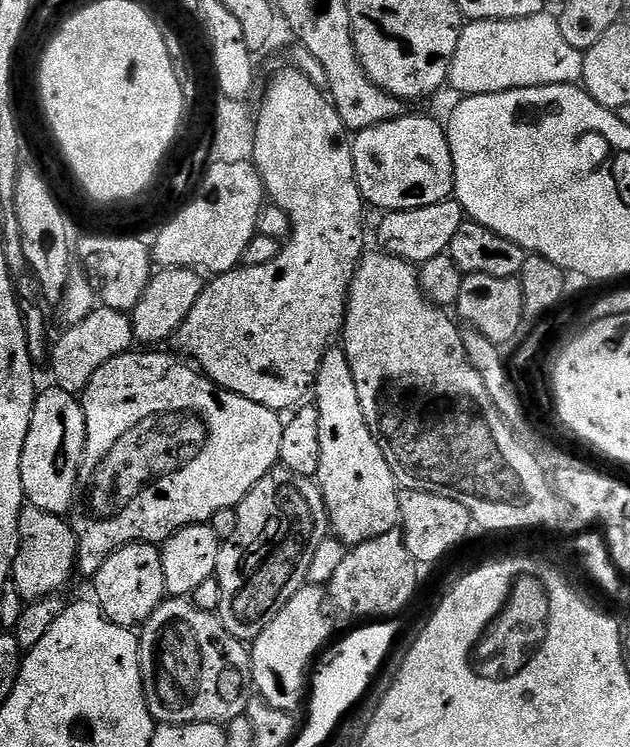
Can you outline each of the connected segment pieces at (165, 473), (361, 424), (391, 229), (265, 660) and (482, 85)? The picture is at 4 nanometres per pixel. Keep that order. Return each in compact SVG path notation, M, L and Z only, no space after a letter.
M164 350L136 351L124 351L120 356L106 362L90 379L88 388L82 393L88 437L86 438L84 461L80 467L78 499L73 504L70 513L70 523L76 535L76 541L80 544L78 568L81 573L96 573L102 566L102 562L106 562L106 558L110 558L110 554L114 554L122 546L137 542L159 545L161 542L169 540L179 528L185 528L187 524L207 524L214 518L214 514L218 514L218 510L239 508L241 502L246 498L246 494L250 494L250 490L254 490L254 486L258 486L258 482L262 482L262 478L266 478L270 469L280 464L282 430L285 421L277 409L267 408L250 398L242 398L236 392L218 387L209 376L205 376L200 371L199 367L185 362L179 355L176 357L171 356L168 352L160 352Z
M343 347L328 348L323 356L322 366L319 367L313 384L314 406L319 412L318 438L321 443L321 457L316 471L316 481L323 494L327 507L329 525L333 533L346 545L355 546L364 541L371 541L384 533L395 531L400 521L400 499L398 485L390 470L390 464L382 454L381 447L366 423L362 413L362 404L358 397L358 388L354 383L353 371L350 370L349 360Z
M449 198L434 206L411 208L401 212L384 212L381 215L380 229L376 232L376 240L381 249L390 256L401 256L413 266L425 264L430 258L445 255L451 249L454 234L458 234L458 226L466 223L462 206Z
M305 583L298 590L298 594L294 594L294 598L290 598L290 602L282 606L278 618L274 618L274 622L270 622L270 626L266 626L266 630L262 630L262 634L258 634L258 638L251 641L252 683L258 695L270 706L278 706L282 710L295 713L300 699L303 696L303 700L305 699L310 669L320 656L320 641L334 630L334 624L328 621L328 616L324 613L324 604L326 608L325 589Z
M547 11L513 20L468 20L461 27L448 84L461 97L498 94L547 84L579 85L584 78L584 52L562 38L560 21Z

